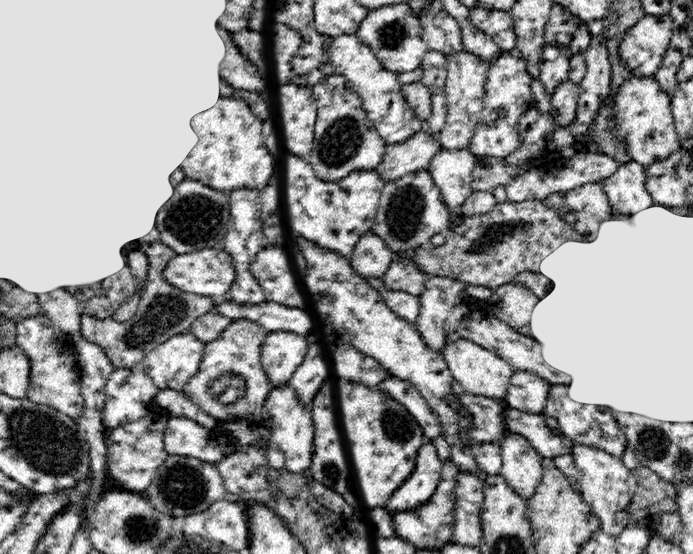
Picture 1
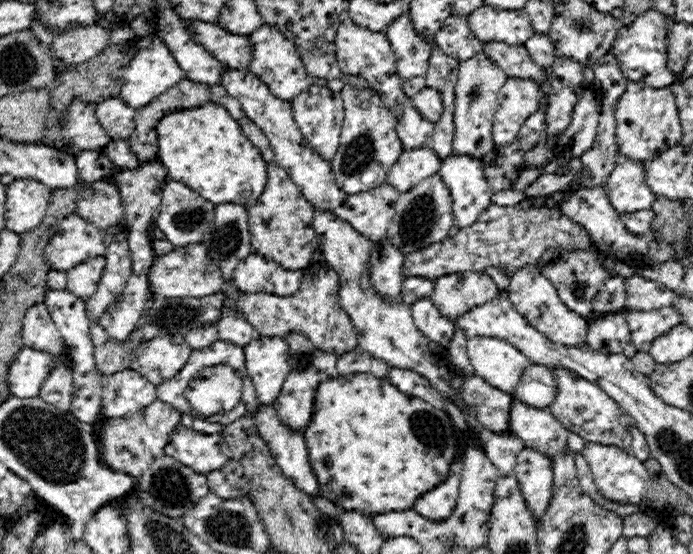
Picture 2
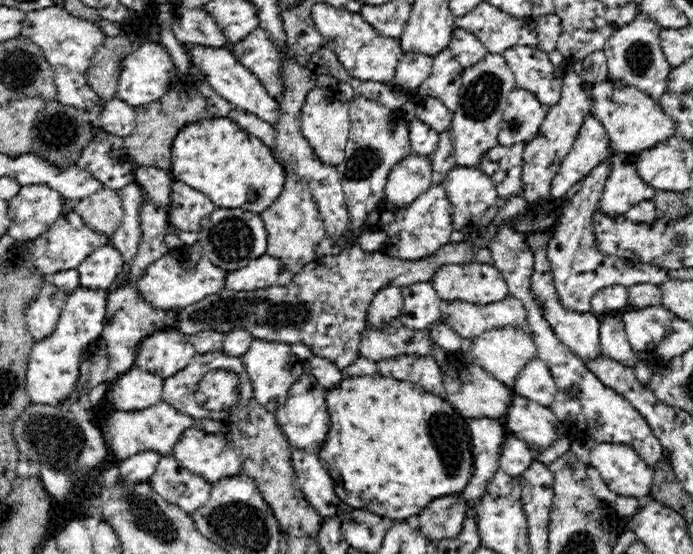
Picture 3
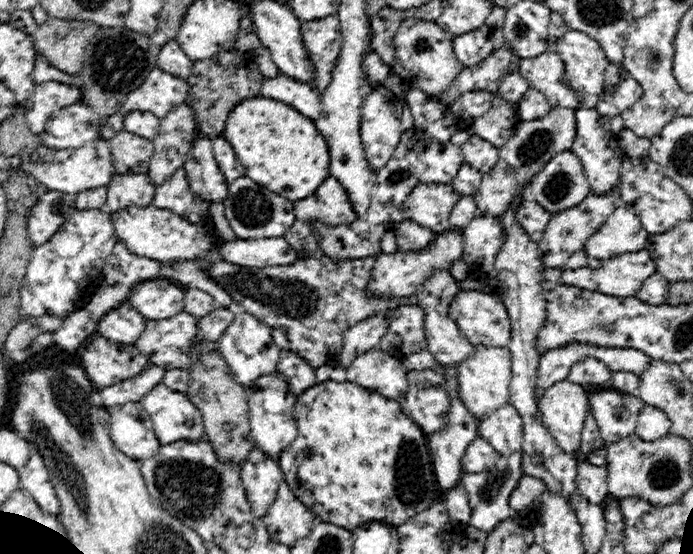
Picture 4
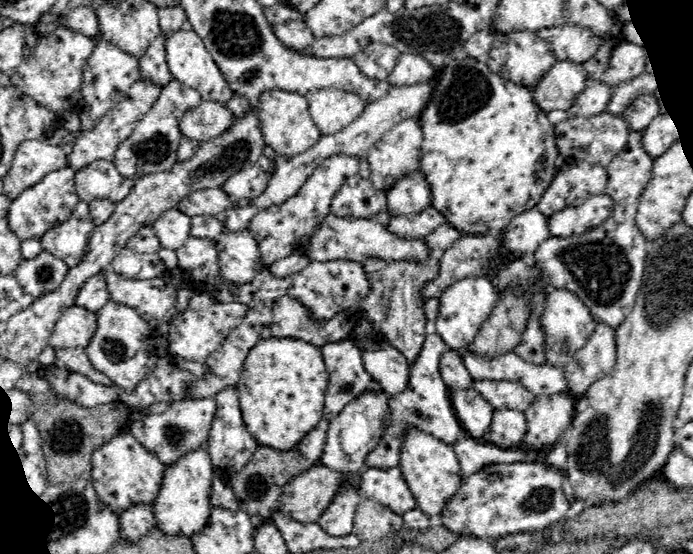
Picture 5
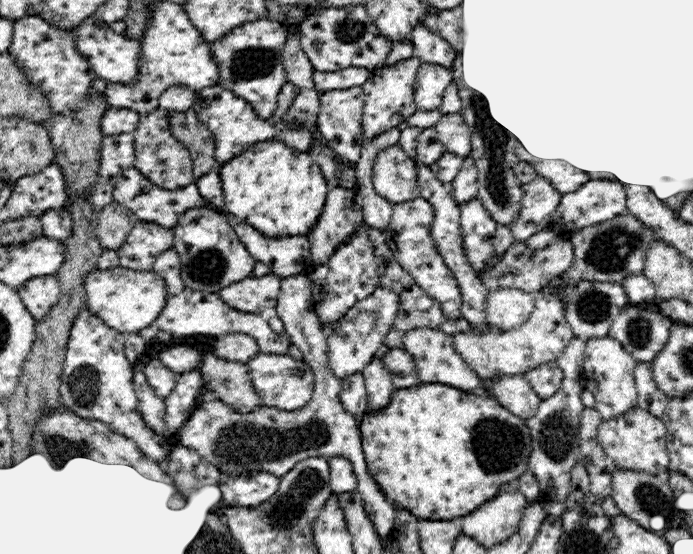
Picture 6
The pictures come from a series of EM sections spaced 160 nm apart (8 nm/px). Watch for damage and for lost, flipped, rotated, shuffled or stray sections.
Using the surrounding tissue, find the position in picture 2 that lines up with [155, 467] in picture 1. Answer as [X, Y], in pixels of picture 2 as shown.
[143, 469]

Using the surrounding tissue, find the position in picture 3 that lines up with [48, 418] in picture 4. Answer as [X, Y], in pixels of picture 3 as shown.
[101, 498]

